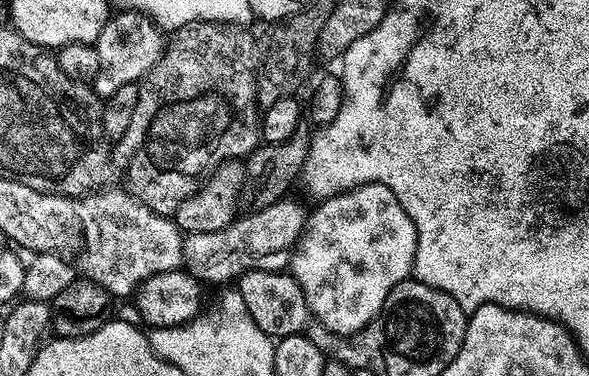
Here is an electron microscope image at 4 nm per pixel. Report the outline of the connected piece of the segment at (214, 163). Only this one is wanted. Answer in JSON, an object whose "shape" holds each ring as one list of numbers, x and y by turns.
{"shape":[[194,21,175,31,167,39,160,59,139,83,138,108,130,119,130,128,114,146,114,162,124,169,129,194,155,214,175,215,178,204,186,200,230,158,247,159,261,145,261,111,256,111,258,42,240,24]]}

